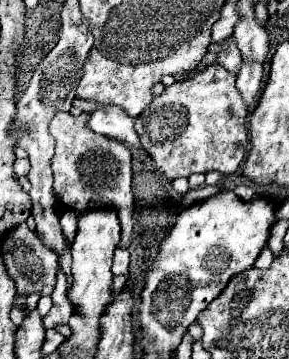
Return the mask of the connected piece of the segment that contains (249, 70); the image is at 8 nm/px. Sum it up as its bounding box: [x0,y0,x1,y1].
[236,59,262,107]

